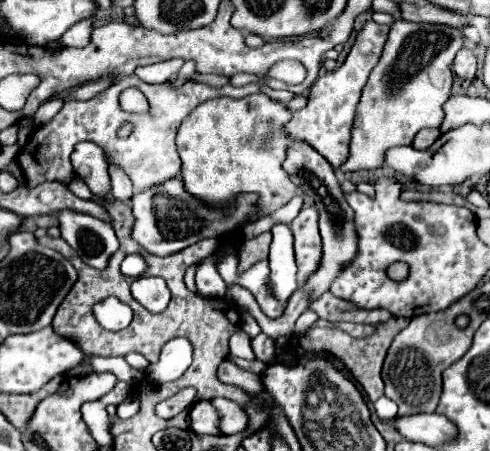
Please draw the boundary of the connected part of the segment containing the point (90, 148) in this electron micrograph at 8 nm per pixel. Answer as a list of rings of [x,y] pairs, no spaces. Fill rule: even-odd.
[[[78,143],[72,153],[74,173],[90,187],[94,197],[110,195],[110,175],[104,151],[96,143]]]

